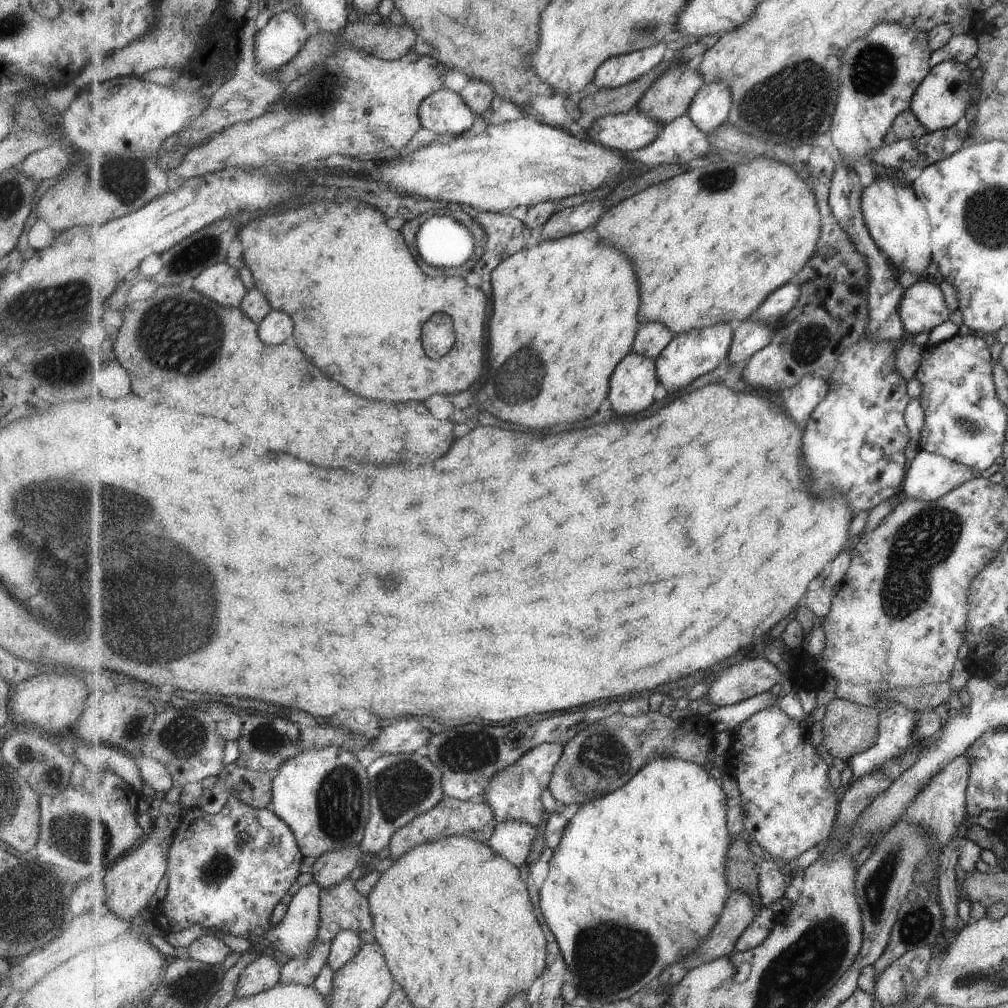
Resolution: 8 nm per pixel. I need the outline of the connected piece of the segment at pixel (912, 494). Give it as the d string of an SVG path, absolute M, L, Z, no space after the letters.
M923 449L917 450L905 473L901 496L916 501L937 501L971 478L970 467Z

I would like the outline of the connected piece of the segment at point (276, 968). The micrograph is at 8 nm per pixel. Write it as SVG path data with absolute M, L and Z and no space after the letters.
M271 951L262 954L254 960L244 971L239 979L236 996L250 997L280 983L282 977L281 964L277 962L275 954Z

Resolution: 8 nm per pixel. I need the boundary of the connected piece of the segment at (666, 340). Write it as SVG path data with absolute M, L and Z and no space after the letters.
M647 323L640 327L633 351L656 359L674 340L676 334L663 323Z

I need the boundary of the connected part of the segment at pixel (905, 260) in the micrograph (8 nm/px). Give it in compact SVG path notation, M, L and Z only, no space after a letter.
M895 177L874 180L862 196L862 211L872 237L899 270L923 276L929 268L931 225L924 204L913 189Z

